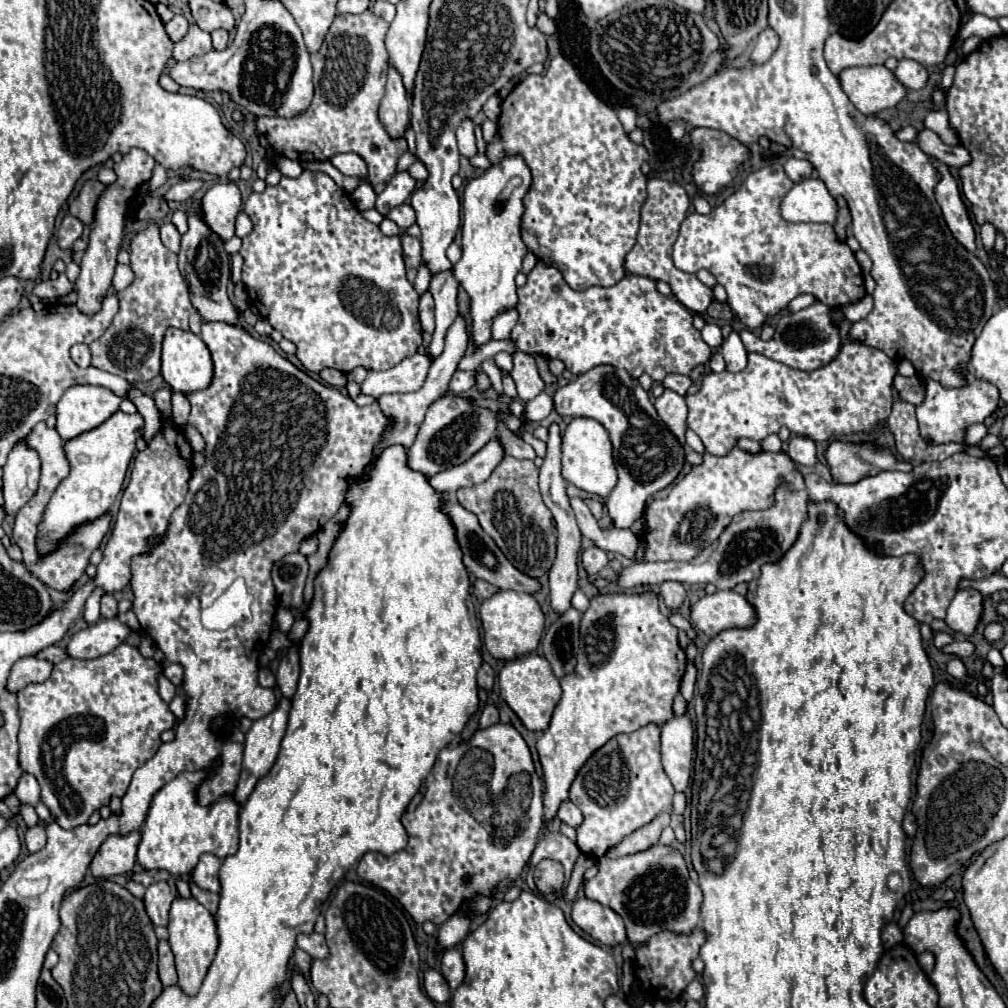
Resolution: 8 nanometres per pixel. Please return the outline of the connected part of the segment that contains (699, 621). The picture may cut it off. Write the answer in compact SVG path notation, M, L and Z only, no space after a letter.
M717 591L705 595L691 607L691 621L695 629L709 637L725 629L745 629L757 623L755 607L735 591Z

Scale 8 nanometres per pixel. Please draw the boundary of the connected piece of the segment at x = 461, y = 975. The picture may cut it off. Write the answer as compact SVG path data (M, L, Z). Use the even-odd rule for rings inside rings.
M449 949L445 951L443 959L441 959L441 973L445 975L449 987L455 991L463 979L465 979L465 963L463 963L463 957L457 949Z

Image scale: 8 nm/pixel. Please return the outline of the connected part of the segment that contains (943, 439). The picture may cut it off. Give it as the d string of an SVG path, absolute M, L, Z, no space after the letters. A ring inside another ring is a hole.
M971 371L965 373L965 385L961 387L943 387L939 381L925 381L925 399L921 405L915 407L917 423L919 423L919 435L923 441L931 445L943 445L943 443L963 443L965 441L965 429L973 423L983 423L985 417L989 417L999 407L999 389L989 383L977 379Z

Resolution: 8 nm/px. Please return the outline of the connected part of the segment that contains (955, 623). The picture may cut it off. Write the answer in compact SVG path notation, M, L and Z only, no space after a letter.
M973 587L959 591L947 609L947 615L945 615L947 627L951 631L971 635L979 625L981 599L983 599L983 595Z

